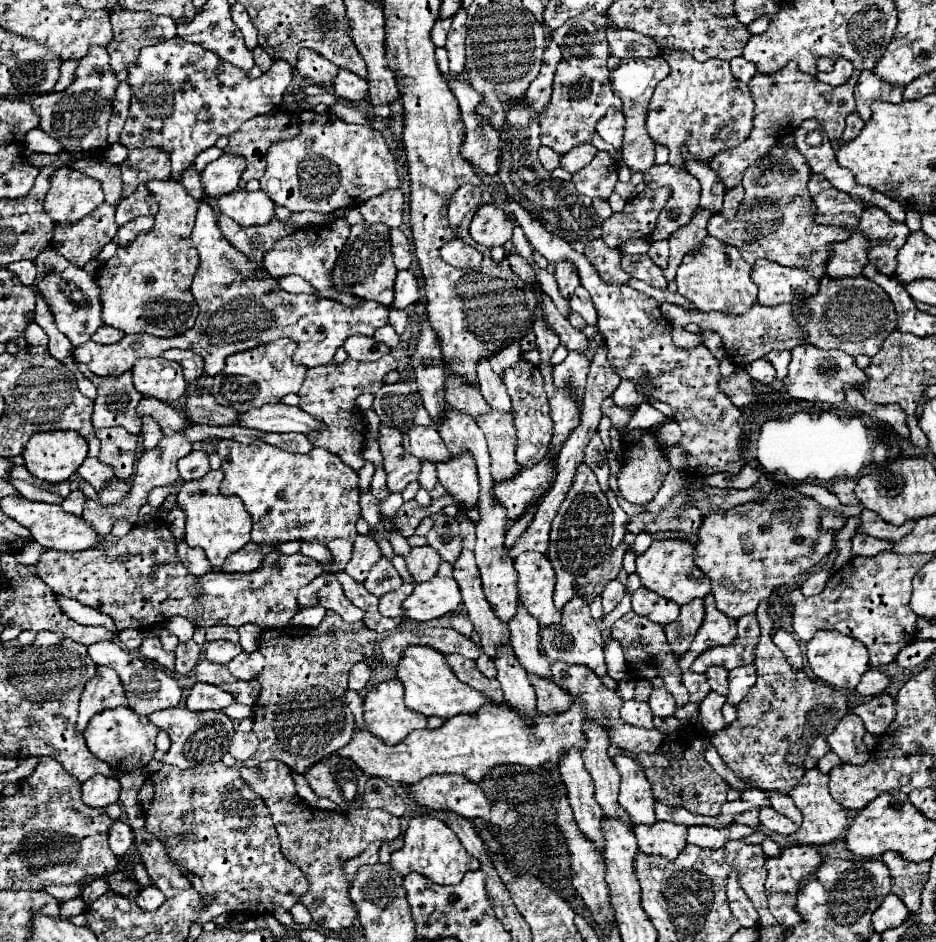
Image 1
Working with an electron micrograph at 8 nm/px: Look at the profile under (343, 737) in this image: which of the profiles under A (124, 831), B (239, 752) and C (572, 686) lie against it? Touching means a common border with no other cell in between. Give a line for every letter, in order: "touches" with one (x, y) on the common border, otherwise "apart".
A: apart
B: touches (257, 747)
C: touches (348, 742)

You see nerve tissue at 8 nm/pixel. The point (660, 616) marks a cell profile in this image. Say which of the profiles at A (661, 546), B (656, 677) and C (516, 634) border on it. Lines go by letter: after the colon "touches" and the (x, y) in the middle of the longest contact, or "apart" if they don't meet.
A: touches (661, 595)
B: touches (646, 618)
C: apart

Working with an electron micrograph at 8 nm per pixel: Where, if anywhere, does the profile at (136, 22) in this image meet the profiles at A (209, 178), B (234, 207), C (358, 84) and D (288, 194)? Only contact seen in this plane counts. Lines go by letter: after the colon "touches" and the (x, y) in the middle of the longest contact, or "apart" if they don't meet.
A: apart
B: apart
C: apart
D: apart

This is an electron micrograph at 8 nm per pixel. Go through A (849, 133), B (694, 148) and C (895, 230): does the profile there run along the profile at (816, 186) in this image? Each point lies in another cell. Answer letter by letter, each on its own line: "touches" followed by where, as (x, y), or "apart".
A: apart
B: apart
C: touches (860, 218)

